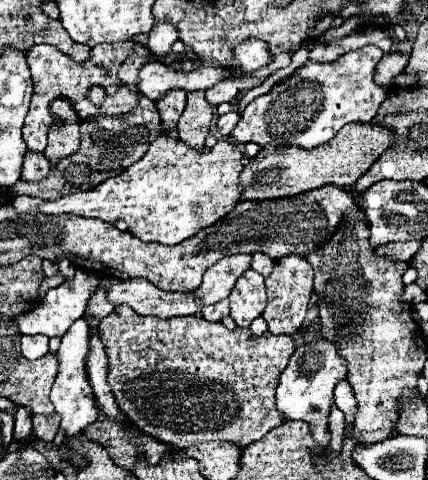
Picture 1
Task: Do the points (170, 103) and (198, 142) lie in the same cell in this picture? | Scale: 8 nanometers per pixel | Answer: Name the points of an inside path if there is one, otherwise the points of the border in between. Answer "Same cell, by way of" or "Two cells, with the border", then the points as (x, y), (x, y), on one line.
Two cells, with the border (177, 134), (177, 124), (179, 123), (179, 120), (181, 119), (183, 112), (185, 111), (188, 93)

